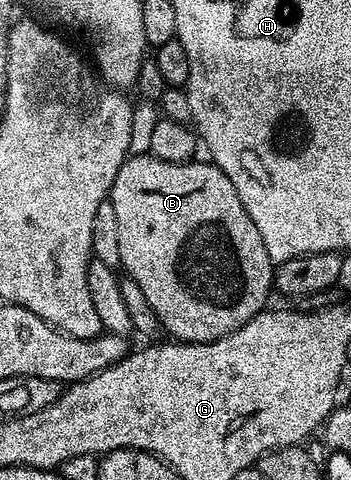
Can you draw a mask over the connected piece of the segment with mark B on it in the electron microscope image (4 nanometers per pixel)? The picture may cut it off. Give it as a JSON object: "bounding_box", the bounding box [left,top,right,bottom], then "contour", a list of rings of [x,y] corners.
{"bounding_box":[108,155,275,345],"contour":[[[143,155],[143,157],[127,156],[126,161],[120,167],[116,179],[110,188],[108,200],[115,211],[117,222],[117,238],[120,247],[121,268],[125,276],[136,279],[140,286],[140,291],[144,291],[144,299],[148,299],[148,307],[156,313],[160,319],[163,330],[167,334],[171,333],[173,340],[178,343],[188,345],[199,345],[215,341],[221,337],[227,337],[232,331],[244,327],[258,313],[267,308],[266,300],[272,294],[274,284],[275,262],[270,260],[268,247],[264,247],[264,239],[260,239],[260,231],[256,231],[256,224],[252,221],[252,216],[244,209],[244,203],[240,203],[240,198],[236,193],[236,188],[232,185],[231,179],[228,179],[224,171],[209,160],[195,159],[180,163],[164,163],[160,159]]]}

